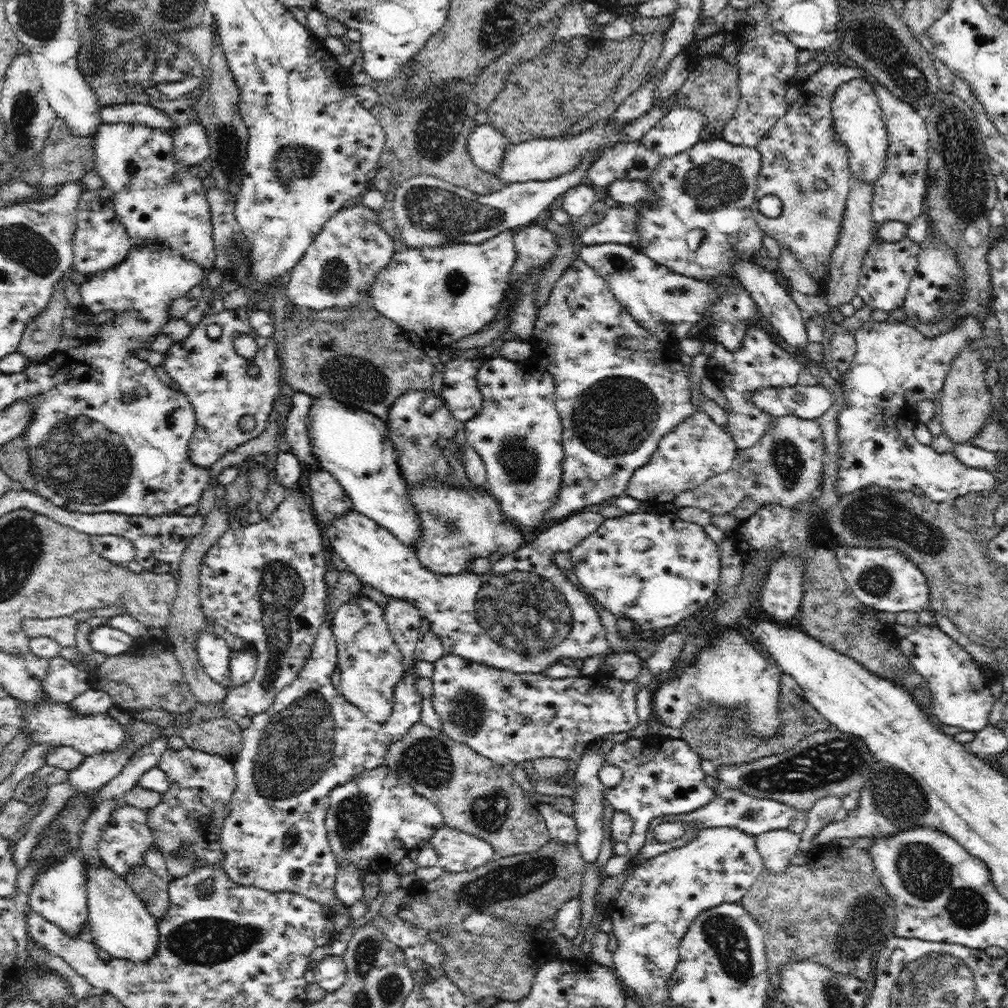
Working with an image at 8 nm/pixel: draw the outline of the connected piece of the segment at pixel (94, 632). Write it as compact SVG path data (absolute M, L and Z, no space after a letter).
M101 625L92 629L89 636L90 646L96 652L105 655L119 655L135 643L135 639L126 632L108 625Z

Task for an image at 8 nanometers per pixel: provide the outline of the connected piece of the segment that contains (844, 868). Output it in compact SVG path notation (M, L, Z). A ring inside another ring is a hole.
M856 848L856 854L854 854L854 852L848 852L848 854L844 852L844 854L840 854L840 858L838 858L836 862L824 860L824 864L826 864L826 866L803 866L802 868L798 868L797 866L792 866L792 864L790 864L790 866L786 867L779 873L774 873L764 867L763 870L760 871L756 882L748 889L748 892L744 894L744 898L740 900L740 904L742 904L749 912L752 919L760 926L760 929L764 933L767 969L769 972L769 990L776 990L776 988L778 988L778 980L780 980L780 973L778 972L780 972L780 968L782 968L784 964L790 964L790 960L791 962L796 962L796 960L814 960L818 964L821 964L834 972L839 972L846 976L849 974L850 976L855 976L856 978L866 982L866 980L870 980L872 976L875 976L874 960L876 959L876 956L878 956L880 948L886 944L886 940L888 940L888 938L895 936L895 900L886 894L886 889L884 889L884 885L880 882L880 877L878 877L876 869L874 869L875 865L868 850L860 850L860 848Z

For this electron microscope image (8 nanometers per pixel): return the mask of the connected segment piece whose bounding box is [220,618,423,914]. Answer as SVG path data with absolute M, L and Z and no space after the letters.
M325 618L312 645L312 654L297 677L278 693L268 710L251 716L250 725L243 730L243 747L233 760L238 785L220 832L220 851L224 855L221 867L236 884L301 894L337 914L338 907L343 906L335 893L339 865L330 849L325 826L330 792L384 763L386 748L402 740L410 726L420 721L423 698L416 689L419 676L412 666L400 681L398 710L383 723L376 723L336 691L330 679L336 665L336 639L332 623Z

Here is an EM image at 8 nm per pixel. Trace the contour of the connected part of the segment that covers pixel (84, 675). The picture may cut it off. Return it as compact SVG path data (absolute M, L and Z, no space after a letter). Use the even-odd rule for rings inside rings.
M58 655L50 659L48 674L42 680L42 696L52 703L69 703L90 689L89 671Z

